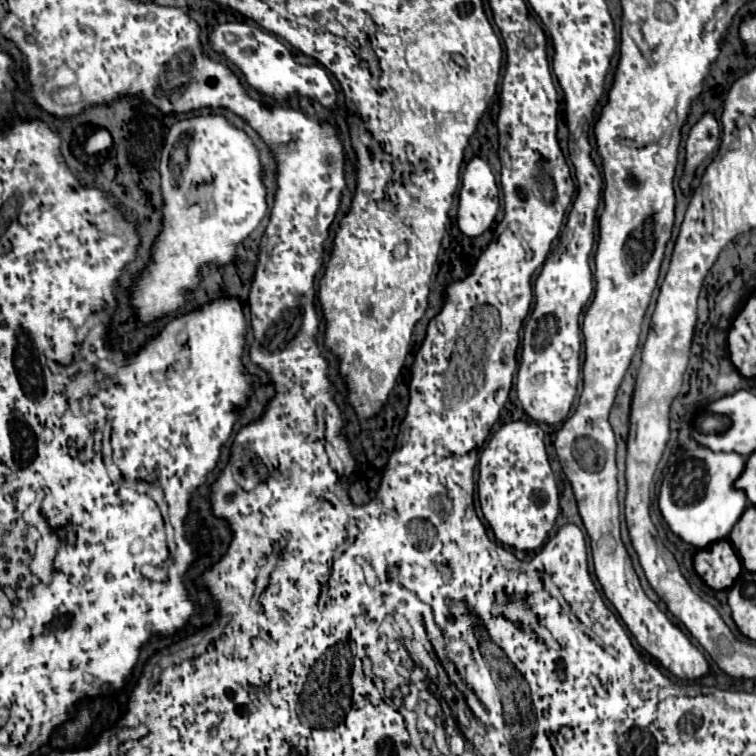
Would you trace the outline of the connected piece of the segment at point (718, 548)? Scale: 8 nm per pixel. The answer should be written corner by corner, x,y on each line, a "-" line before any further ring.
728,540
714,542
694,556
694,568
698,576
714,590
726,590
738,578
742,564

